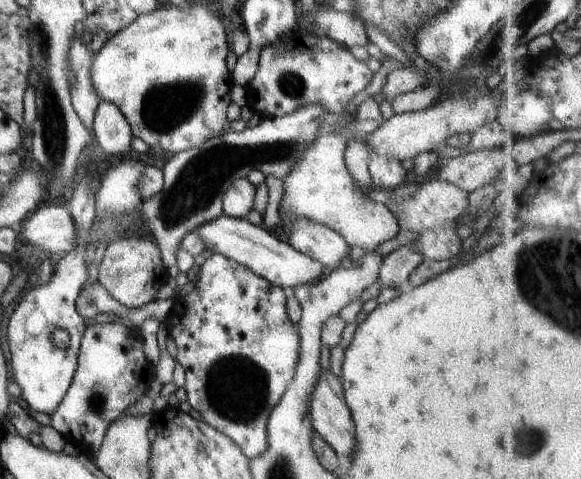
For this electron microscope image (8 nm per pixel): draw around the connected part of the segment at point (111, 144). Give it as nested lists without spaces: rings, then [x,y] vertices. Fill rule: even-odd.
[[[102,99],[98,105],[92,132],[97,144],[107,156],[123,158],[132,149],[131,140],[134,135],[127,120],[117,106]]]

